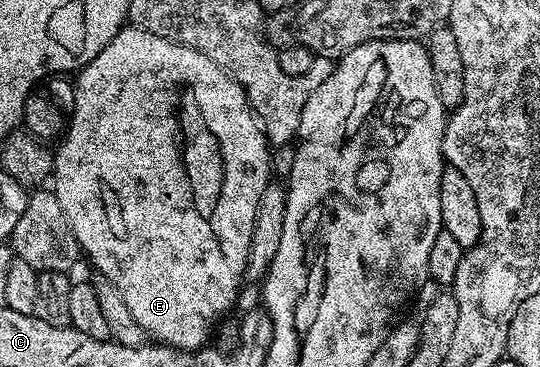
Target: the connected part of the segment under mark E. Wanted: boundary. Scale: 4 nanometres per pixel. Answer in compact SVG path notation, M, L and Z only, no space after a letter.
M128 25L119 30L101 52L82 70L73 82L75 104L69 111L69 125L62 135L59 150L53 154L53 193L69 220L69 228L79 242L80 251L91 257L93 265L102 277L109 279L121 292L121 300L133 312L133 320L156 343L173 346L176 350L198 350L208 345L207 337L215 326L222 310L227 310L239 294L239 277L247 272L249 244L253 236L253 224L257 208L267 183L272 181L271 154L267 135L250 104L242 86L209 56L197 52L191 46L182 46L153 32L145 32Z

